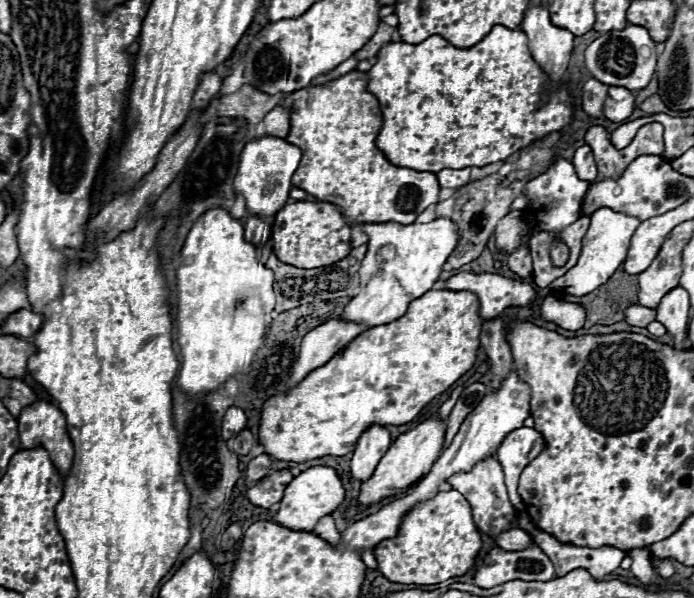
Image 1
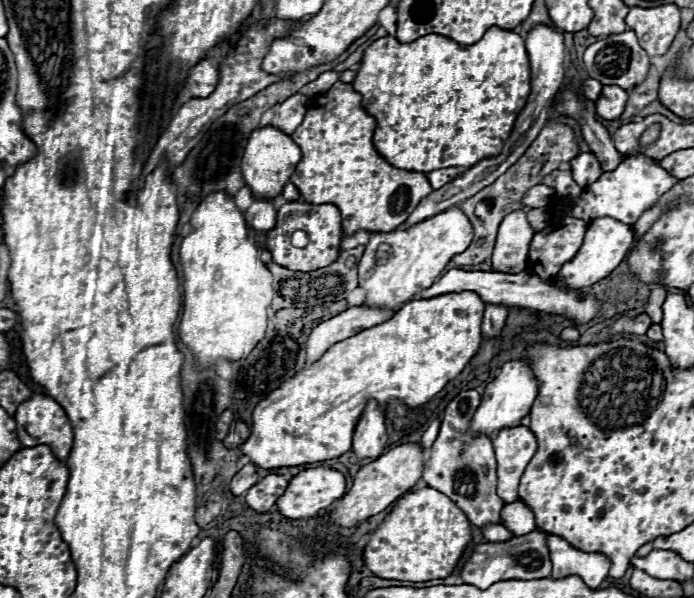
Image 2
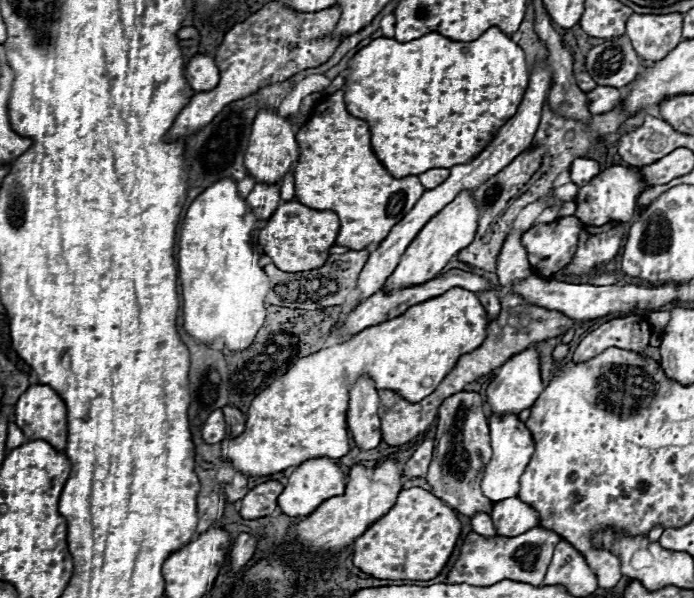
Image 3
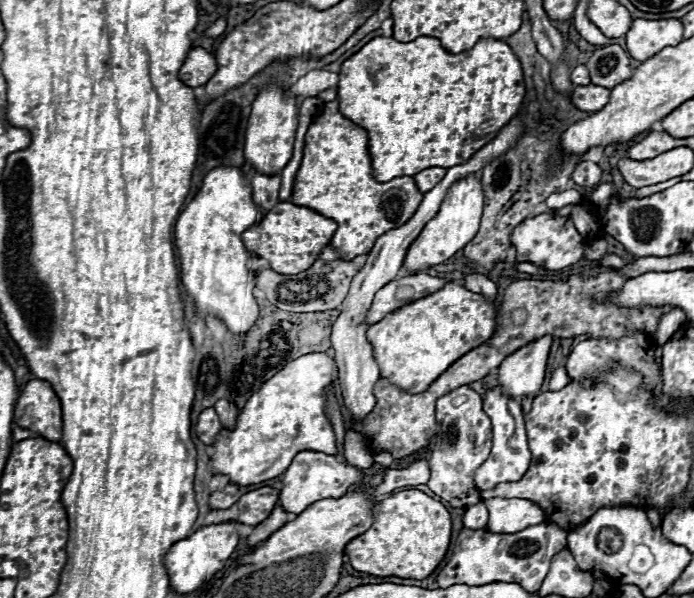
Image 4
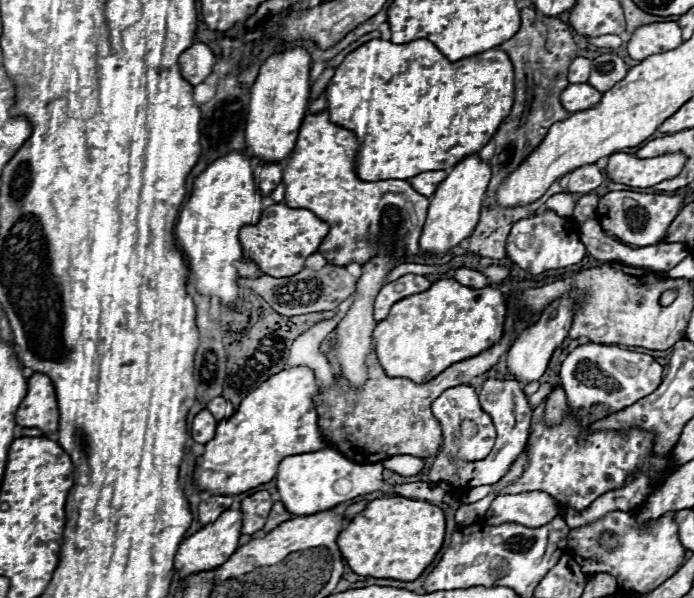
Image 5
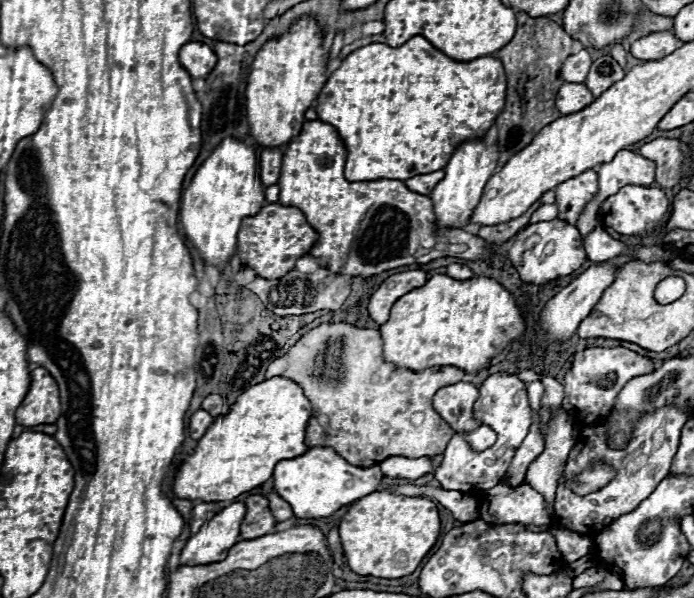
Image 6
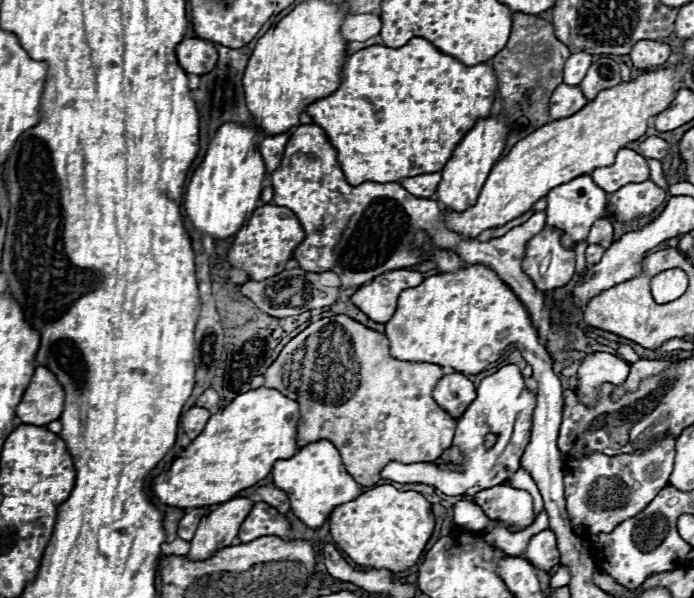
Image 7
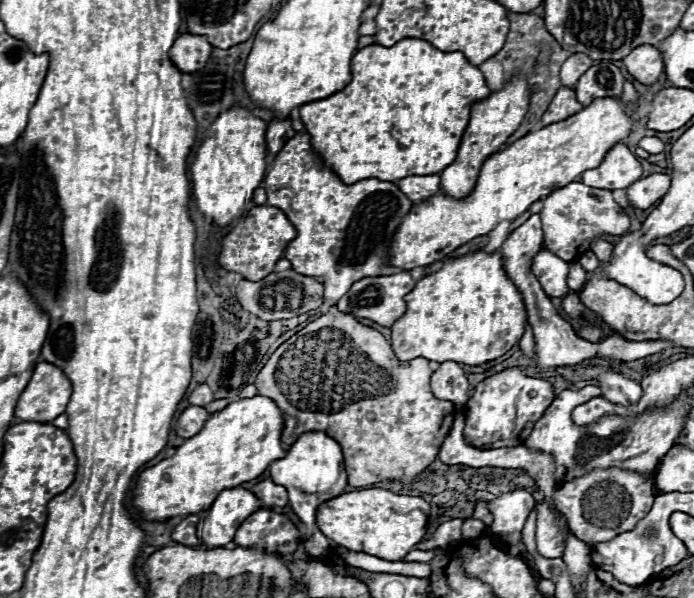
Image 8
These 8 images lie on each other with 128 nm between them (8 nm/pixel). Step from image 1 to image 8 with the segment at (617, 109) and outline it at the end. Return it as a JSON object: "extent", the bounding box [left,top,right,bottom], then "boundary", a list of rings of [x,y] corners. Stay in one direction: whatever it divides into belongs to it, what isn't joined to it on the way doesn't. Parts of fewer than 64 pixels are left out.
{"extent":[542,88,584,126],"boundary":[[[560,88],[554,96],[554,100],[550,102],[546,114],[542,116],[542,126],[548,126],[548,124],[554,124],[554,122],[560,122],[560,120],[566,120],[570,118],[570,114],[576,114],[578,110],[582,110],[584,106],[576,100],[576,92],[572,88]]]}

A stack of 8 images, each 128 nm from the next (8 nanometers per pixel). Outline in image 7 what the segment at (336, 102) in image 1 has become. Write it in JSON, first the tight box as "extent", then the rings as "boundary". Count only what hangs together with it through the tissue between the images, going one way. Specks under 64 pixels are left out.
{"extent":[272,124,570,362],"boundary":[[[316,124],[298,126],[296,132],[290,136],[290,140],[286,144],[286,150],[284,150],[282,164],[272,174],[272,188],[274,188],[274,204],[276,206],[290,208],[298,216],[298,220],[300,220],[304,232],[306,232],[304,242],[294,250],[294,258],[298,260],[298,264],[300,264],[302,270],[306,270],[306,272],[326,272],[326,270],[332,270],[332,272],[336,272],[340,276],[344,288],[362,286],[362,284],[374,280],[376,276],[380,276],[384,272],[426,262],[430,258],[430,254],[424,252],[424,250],[420,250],[420,248],[414,248],[412,246],[414,236],[418,232],[426,232],[428,238],[432,240],[430,244],[434,248],[438,248],[438,250],[454,250],[458,256],[462,256],[462,260],[466,264],[484,264],[484,266],[490,266],[514,290],[514,294],[526,304],[526,308],[530,310],[532,322],[538,328],[540,340],[544,342],[544,346],[550,352],[552,360],[556,362],[556,360],[564,360],[568,356],[568,352],[570,352],[568,350],[568,344],[570,344],[568,332],[564,328],[560,328],[560,326],[556,326],[556,324],[550,322],[550,316],[544,310],[542,292],[534,288],[532,280],[520,268],[522,258],[524,258],[524,246],[546,224],[546,212],[534,214],[528,222],[524,222],[522,226],[518,226],[518,228],[514,228],[510,232],[506,232],[502,238],[492,238],[488,242],[480,242],[478,238],[464,238],[462,234],[452,232],[446,226],[444,212],[438,208],[438,202],[436,200],[416,198],[410,192],[406,192],[398,182],[384,182],[384,184],[378,184],[378,182],[362,182],[358,186],[350,186],[344,180],[344,174],[342,174],[342,170],[338,166],[336,148],[330,144],[326,132],[320,126],[316,126]]]}

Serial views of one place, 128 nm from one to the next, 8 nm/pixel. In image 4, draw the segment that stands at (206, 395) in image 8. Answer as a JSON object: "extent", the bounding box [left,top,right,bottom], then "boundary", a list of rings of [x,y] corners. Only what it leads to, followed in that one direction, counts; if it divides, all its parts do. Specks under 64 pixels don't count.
{"extent":[214,398,238,430],"boundary":[[[222,398],[222,400],[218,400],[218,402],[216,402],[214,410],[218,412],[220,422],[222,422],[222,426],[224,426],[224,428],[228,428],[228,430],[234,430],[234,428],[236,428],[238,408],[236,408],[232,402],[228,402],[226,398]]]}

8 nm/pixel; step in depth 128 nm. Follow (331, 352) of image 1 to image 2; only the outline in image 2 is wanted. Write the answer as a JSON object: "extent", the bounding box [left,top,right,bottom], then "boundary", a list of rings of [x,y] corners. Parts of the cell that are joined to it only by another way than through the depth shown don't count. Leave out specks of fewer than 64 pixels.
{"extent":[306,306,396,364],"boundary":[[[356,306],[340,312],[338,316],[318,324],[306,342],[306,364],[314,364],[316,360],[322,358],[326,350],[330,350],[334,344],[370,328],[376,324],[386,322],[392,318],[396,310],[380,310],[380,308],[366,308],[366,306]]]}

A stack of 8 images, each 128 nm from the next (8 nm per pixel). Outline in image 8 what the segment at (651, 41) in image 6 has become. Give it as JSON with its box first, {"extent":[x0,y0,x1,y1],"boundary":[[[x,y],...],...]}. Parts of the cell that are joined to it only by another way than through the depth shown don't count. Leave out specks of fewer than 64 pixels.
{"extent":[624,44,664,86],"boundary":[[[642,44],[634,48],[626,58],[624,64],[628,72],[642,84],[650,86],[658,80],[658,76],[664,72],[664,56],[656,46]]]}

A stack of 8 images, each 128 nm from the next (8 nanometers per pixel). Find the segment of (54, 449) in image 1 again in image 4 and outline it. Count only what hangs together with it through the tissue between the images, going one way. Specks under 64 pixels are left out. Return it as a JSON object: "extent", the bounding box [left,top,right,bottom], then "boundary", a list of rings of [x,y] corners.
{"extent":[14,380,62,442],"boundary":[[[30,380],[14,410],[14,422],[50,442],[60,442],[62,438],[62,408],[56,392],[48,382]]]}

